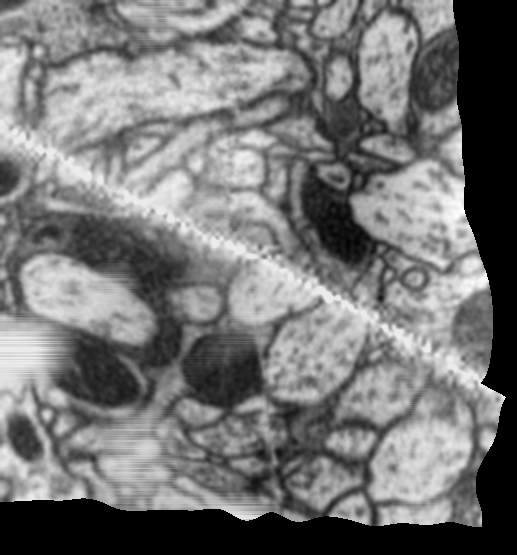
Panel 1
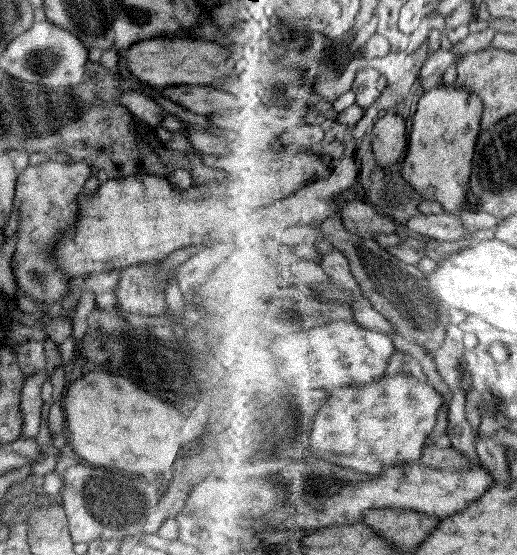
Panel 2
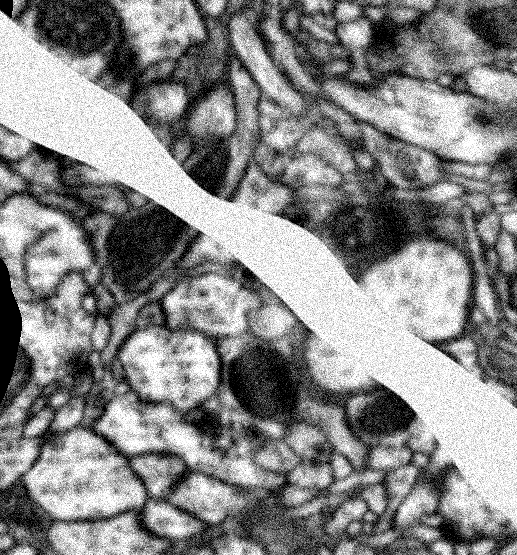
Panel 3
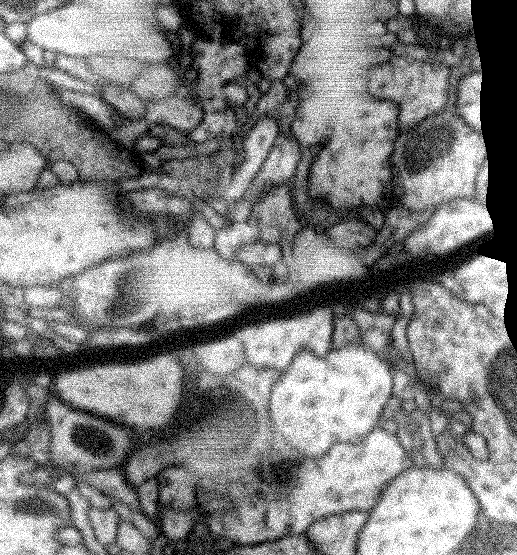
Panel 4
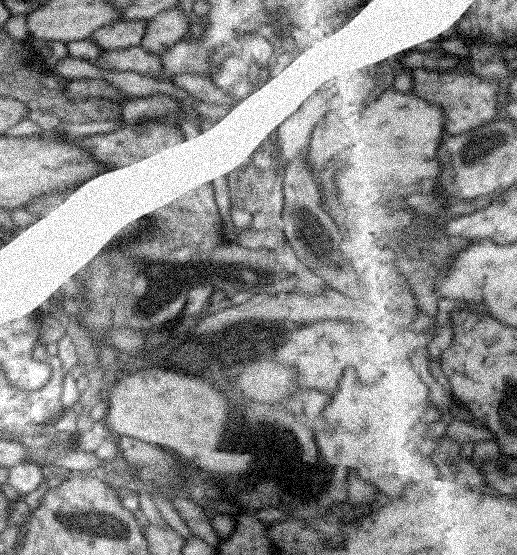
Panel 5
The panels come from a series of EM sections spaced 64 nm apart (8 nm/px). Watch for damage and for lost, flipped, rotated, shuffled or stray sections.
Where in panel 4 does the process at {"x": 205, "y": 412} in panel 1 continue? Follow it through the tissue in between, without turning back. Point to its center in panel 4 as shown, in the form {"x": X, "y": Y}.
{"x": 178, "y": 485}

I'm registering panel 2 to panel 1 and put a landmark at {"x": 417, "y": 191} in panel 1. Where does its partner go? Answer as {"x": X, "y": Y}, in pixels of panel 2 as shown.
{"x": 490, "y": 264}

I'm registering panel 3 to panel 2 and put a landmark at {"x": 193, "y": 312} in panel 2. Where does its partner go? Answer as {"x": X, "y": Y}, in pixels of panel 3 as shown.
{"x": 364, "y": 172}

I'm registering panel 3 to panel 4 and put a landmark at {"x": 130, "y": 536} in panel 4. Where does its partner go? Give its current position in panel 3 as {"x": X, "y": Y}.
{"x": 356, "y": 503}

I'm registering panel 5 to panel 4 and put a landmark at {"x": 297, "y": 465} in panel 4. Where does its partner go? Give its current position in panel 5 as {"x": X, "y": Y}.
{"x": 376, "y": 510}

